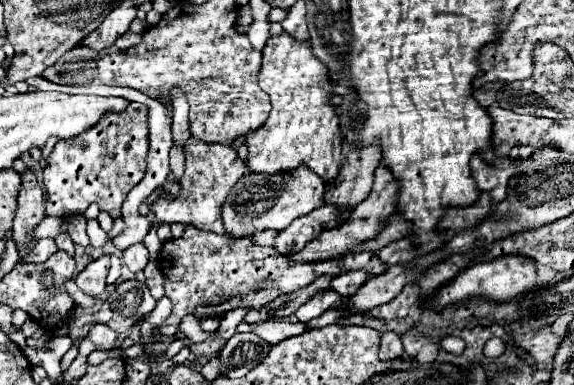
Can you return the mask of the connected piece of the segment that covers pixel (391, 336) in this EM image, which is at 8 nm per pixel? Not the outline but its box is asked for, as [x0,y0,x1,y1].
[381,331,405,361]

